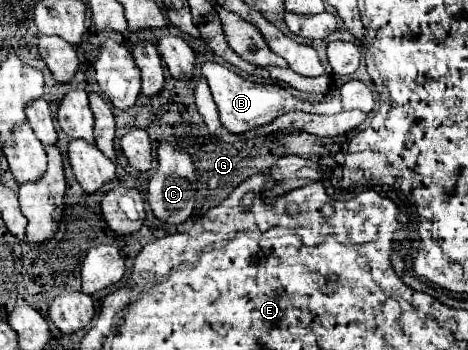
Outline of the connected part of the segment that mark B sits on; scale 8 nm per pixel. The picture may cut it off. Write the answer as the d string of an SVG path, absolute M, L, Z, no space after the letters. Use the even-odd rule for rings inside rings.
M205 61L199 71L211 87L211 95L217 103L221 123L225 129L229 129L231 133L245 133L245 131L251 131L251 129L271 121L271 101L267 101L267 85L265 83L249 81L249 79L241 77L239 73L231 71L229 67L213 63L213 61Z

